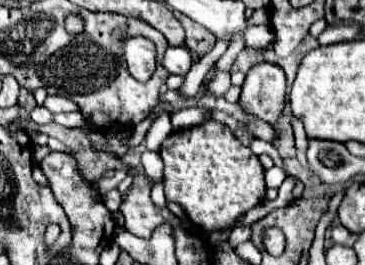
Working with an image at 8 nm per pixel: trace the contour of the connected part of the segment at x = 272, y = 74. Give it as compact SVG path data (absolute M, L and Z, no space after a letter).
M260 63L246 75L240 95L240 107L276 125L286 105L286 75L278 65Z

